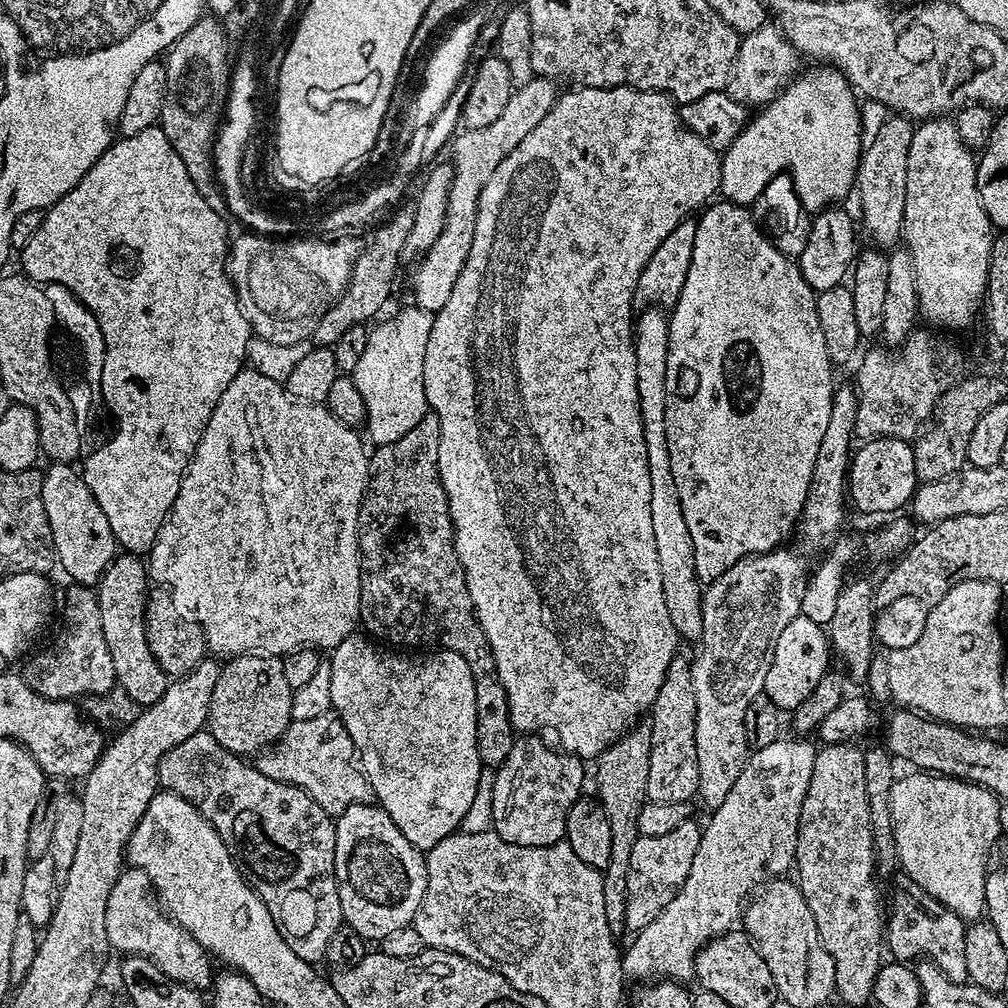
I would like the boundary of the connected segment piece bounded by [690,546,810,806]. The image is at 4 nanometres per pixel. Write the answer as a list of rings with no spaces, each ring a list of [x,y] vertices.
[[[788,547],[773,548],[770,552],[760,552],[756,556],[744,556],[703,589],[704,622],[698,641],[700,653],[696,657],[693,655],[690,663],[696,703],[696,753],[700,783],[698,796],[710,806],[720,805],[726,794],[730,794],[734,782],[738,782],[738,774],[742,774],[750,755],[746,738],[746,706],[750,706],[754,698],[762,695],[766,673],[774,658],[774,646],[778,646],[782,630],[786,630],[786,626],[790,626],[790,622],[801,615],[806,604],[804,591],[810,575],[808,560],[802,553]]]

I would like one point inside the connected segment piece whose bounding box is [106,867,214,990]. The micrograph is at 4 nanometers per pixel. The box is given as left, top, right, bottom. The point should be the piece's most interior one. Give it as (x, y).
(136, 924)

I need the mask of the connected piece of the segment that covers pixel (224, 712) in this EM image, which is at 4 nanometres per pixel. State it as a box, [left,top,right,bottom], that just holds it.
[207,656,292,753]

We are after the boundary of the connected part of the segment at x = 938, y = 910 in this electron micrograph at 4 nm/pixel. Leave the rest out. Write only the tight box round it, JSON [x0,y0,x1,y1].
[886,887,968,984]

